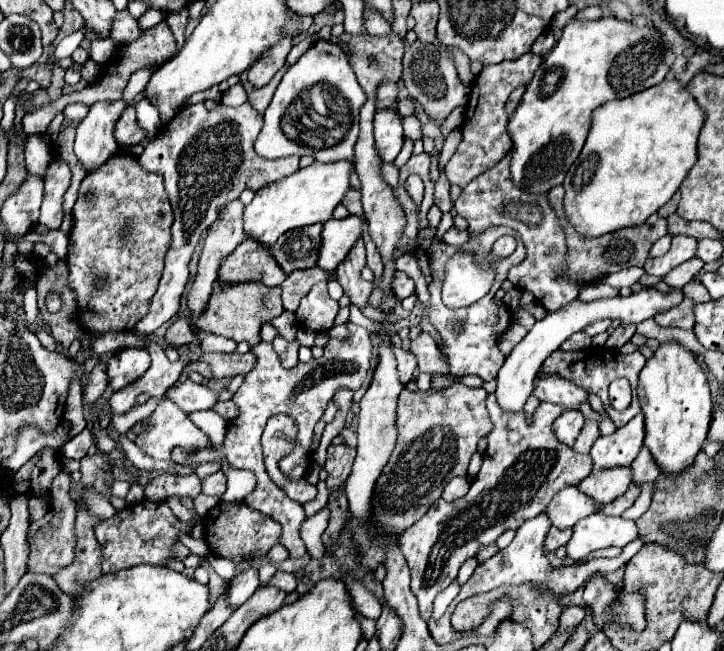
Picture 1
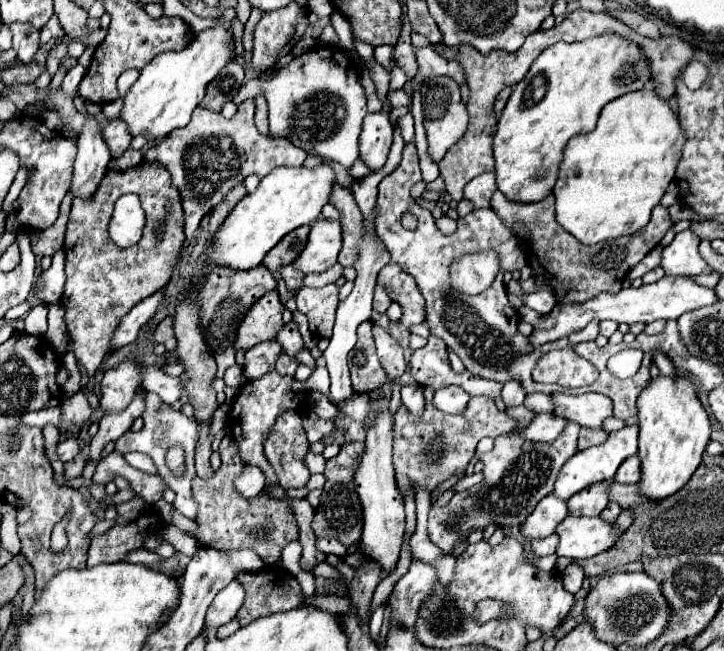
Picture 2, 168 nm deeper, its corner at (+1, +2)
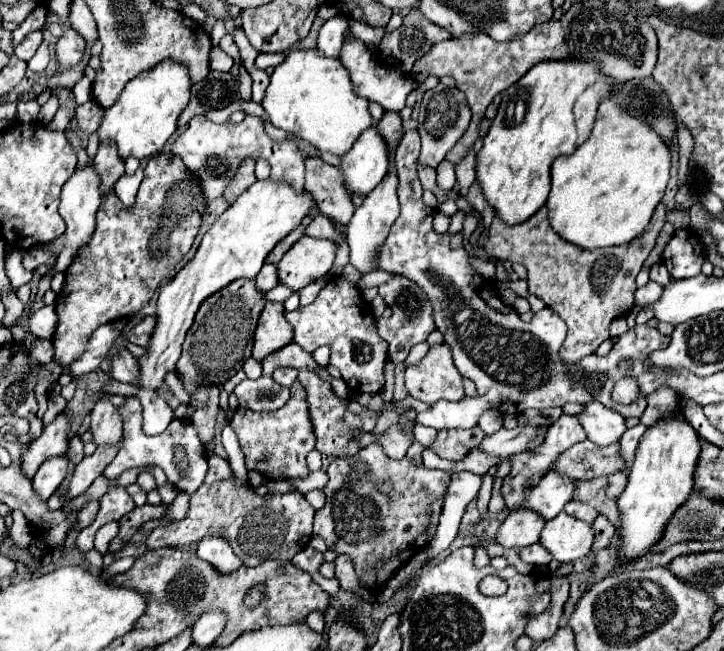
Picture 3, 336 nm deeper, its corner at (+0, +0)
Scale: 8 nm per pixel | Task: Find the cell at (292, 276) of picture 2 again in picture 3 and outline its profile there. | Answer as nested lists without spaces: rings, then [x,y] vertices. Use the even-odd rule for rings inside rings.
[[[264,265],[260,269],[260,275],[256,275],[256,289],[258,291],[270,291],[278,285],[278,275],[276,275],[276,265]]]

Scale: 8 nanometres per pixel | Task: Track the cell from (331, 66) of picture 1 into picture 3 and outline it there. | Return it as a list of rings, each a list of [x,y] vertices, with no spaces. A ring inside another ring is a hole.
[[[294,49],[274,67],[262,107],[275,127],[296,133],[320,151],[330,151],[338,157],[352,147],[362,131],[372,127],[368,101],[352,91],[352,81],[344,65],[338,59],[324,57],[318,49]]]

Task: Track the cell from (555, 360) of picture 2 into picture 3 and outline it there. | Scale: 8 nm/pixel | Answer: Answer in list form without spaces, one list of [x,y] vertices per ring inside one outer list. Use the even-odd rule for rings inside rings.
[[[660,203],[644,233],[640,233],[628,245],[584,251],[560,239],[552,231],[548,223],[548,209],[542,207],[536,215],[532,215],[532,219],[516,227],[504,227],[504,223],[494,217],[492,225],[488,227],[484,251],[492,259],[506,257],[512,263],[522,263],[526,267],[530,291],[550,309],[554,309],[568,325],[568,337],[560,349],[560,357],[566,363],[578,363],[584,355],[594,353],[598,345],[610,337],[610,323],[618,317],[626,317],[634,307],[636,275],[654,247],[656,237],[666,223],[664,219],[666,207]]]

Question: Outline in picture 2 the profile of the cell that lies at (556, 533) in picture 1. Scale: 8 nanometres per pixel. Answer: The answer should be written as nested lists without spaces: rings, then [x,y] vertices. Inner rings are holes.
[[[553,533],[545,539],[533,539],[531,541],[531,549],[537,557],[543,557],[543,555],[553,555],[557,551],[557,545],[559,545],[559,537]]]

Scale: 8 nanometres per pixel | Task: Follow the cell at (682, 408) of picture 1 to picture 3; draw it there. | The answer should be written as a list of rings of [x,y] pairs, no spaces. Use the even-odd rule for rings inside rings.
[[[682,413],[648,427],[628,473],[628,485],[616,501],[620,511],[616,563],[638,561],[662,539],[668,521],[692,493],[692,467],[696,465],[696,455],[700,455],[698,431]]]

